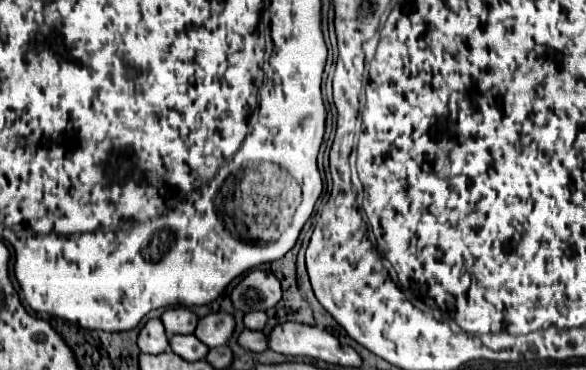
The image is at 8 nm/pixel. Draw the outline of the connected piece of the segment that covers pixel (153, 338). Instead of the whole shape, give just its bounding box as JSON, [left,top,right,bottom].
[137,320,169,354]

